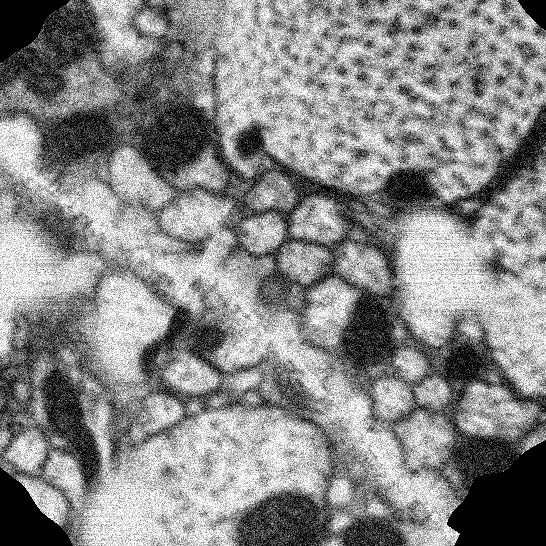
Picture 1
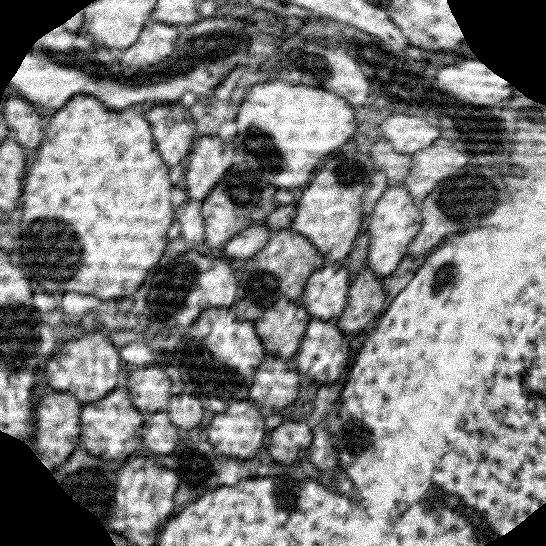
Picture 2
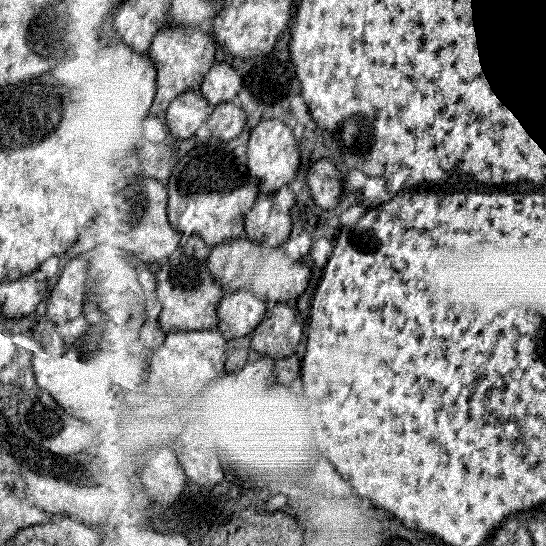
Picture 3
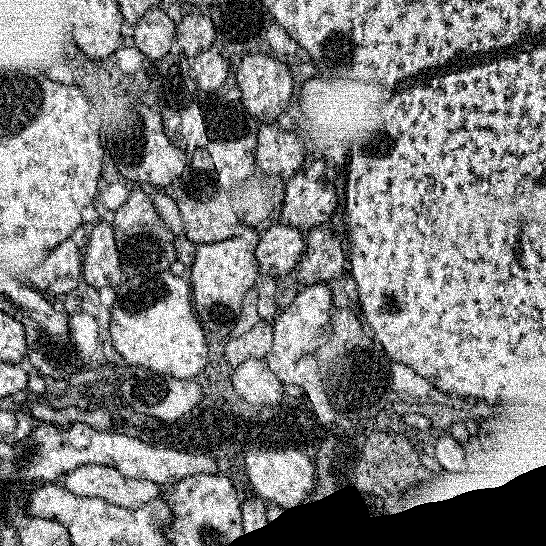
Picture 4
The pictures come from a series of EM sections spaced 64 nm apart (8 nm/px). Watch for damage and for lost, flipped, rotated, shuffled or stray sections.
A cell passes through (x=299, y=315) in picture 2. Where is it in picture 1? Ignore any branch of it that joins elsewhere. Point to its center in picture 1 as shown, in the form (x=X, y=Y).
(x=303, y=262)

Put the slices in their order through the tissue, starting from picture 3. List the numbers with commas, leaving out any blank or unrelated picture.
3, 4, 2, 1

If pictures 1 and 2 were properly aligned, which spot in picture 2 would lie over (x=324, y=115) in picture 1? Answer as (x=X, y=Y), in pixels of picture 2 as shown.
(x=422, y=356)

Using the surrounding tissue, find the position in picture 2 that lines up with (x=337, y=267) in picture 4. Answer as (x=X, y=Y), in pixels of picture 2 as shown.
(x=382, y=295)

